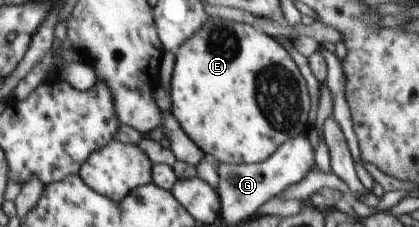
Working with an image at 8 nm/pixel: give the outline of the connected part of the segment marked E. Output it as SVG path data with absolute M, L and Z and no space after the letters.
M208 17L207 22L191 38L188 38L176 54L172 81L169 90L171 98L170 112L179 122L183 132L203 150L204 154L212 154L219 162L231 164L260 163L267 160L286 140L303 136L310 129L309 112L311 112L311 99L305 78L301 75L297 64L289 52L279 42L267 33L259 32L253 25L238 23L232 19Z

